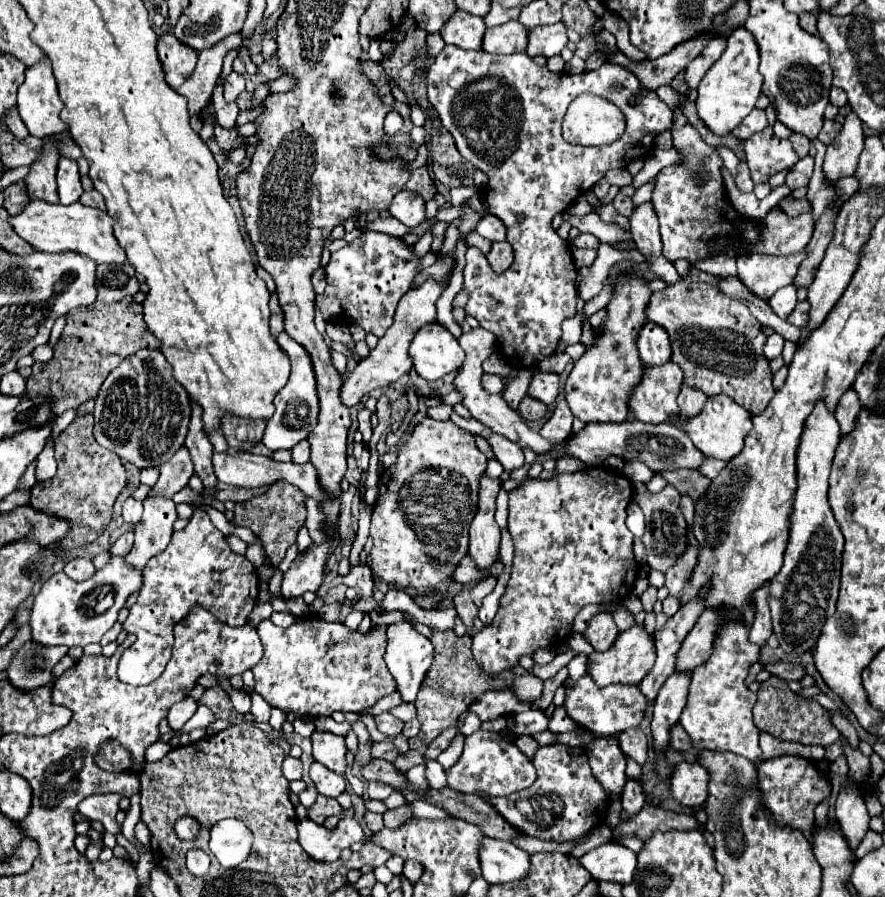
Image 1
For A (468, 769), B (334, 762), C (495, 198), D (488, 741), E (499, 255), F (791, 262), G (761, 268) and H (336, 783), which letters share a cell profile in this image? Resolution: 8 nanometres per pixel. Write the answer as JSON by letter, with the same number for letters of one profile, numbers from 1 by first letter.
{"A":1,"B":2,"C":3,"D":1,"E":4,"F":5,"G":5,"H":6}

